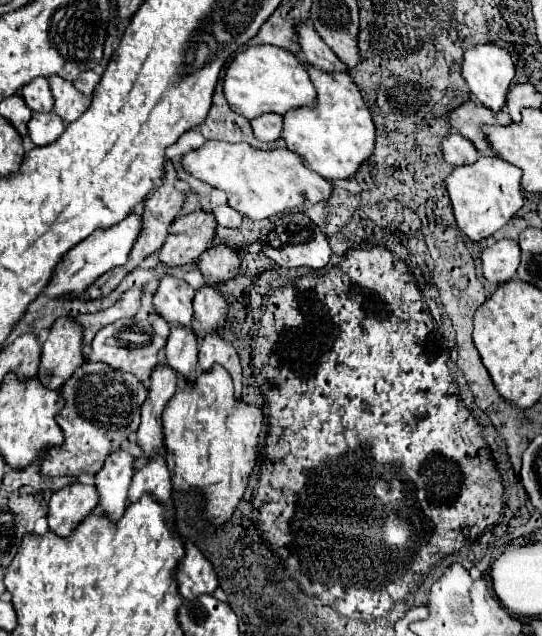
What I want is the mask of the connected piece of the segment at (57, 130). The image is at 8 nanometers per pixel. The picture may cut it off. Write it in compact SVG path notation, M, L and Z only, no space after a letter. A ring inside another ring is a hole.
M42 112L42 114L32 114L28 122L28 134L34 142L34 146L46 146L64 132L64 122L54 114L54 112Z

